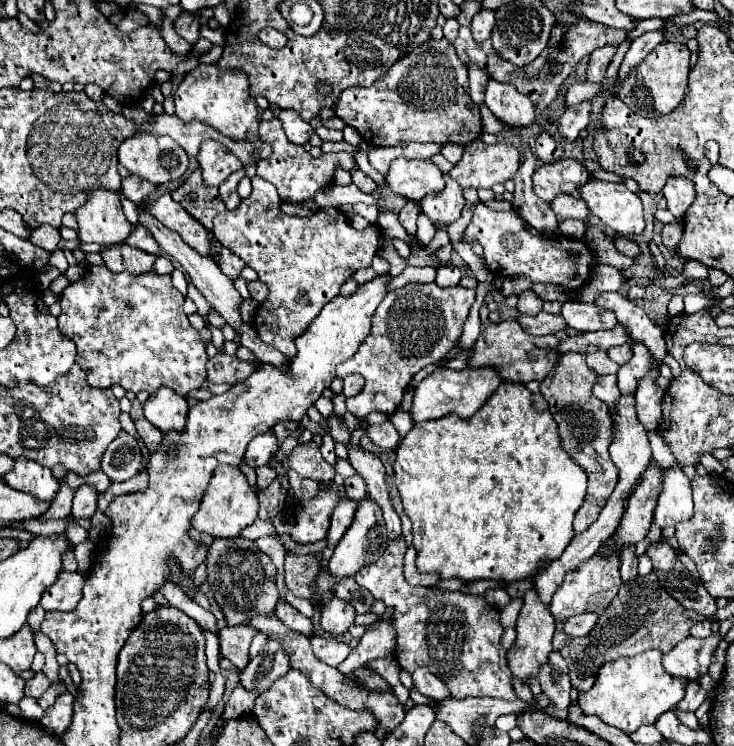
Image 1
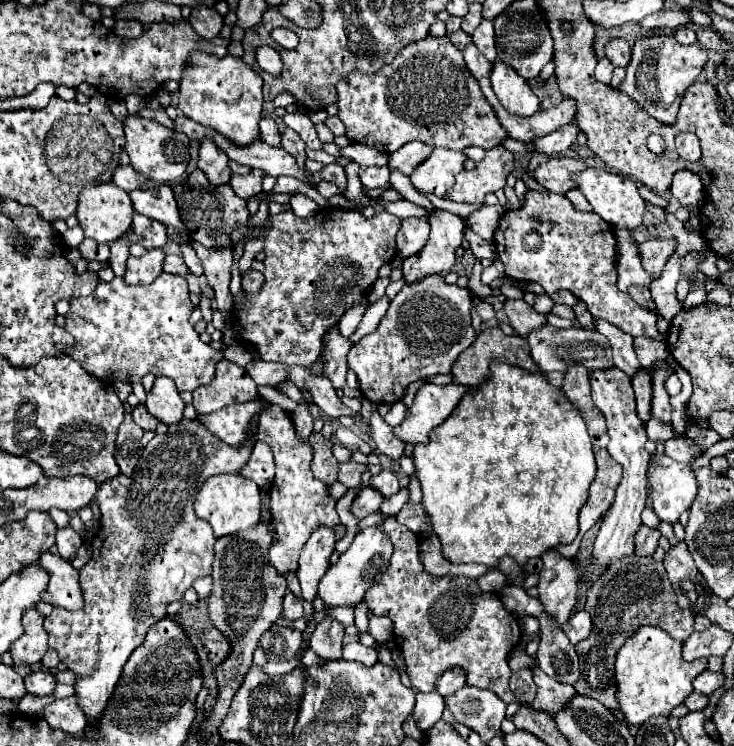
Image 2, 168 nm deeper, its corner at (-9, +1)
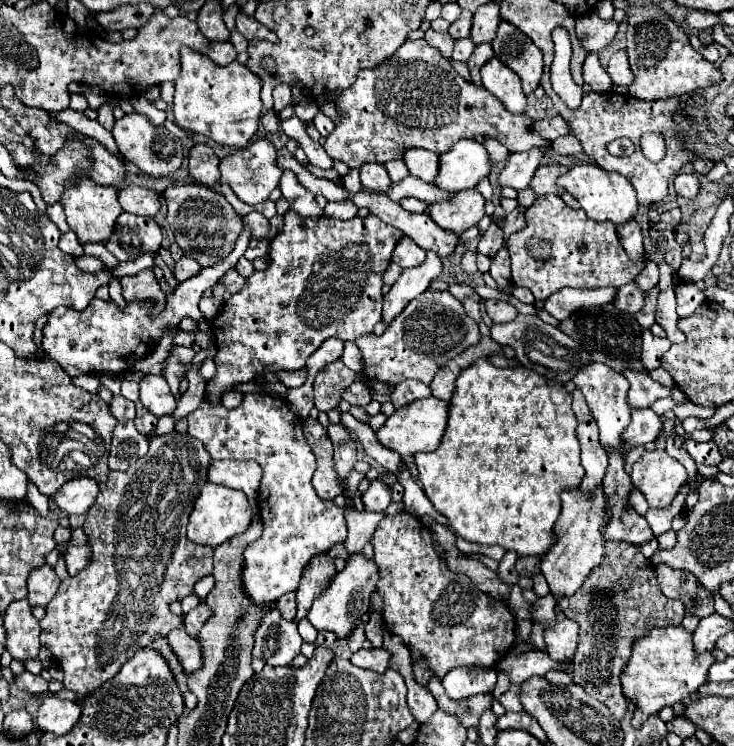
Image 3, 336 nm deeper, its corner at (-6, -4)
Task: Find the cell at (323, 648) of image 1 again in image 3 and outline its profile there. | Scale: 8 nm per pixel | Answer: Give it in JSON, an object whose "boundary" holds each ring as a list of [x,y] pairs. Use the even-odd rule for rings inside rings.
{"boundary":[[[383,647],[379,649],[361,649],[357,653],[351,655],[351,663],[357,665],[357,667],[363,667],[363,669],[373,669],[377,673],[385,673],[389,669],[389,661],[391,661],[391,653]]]}

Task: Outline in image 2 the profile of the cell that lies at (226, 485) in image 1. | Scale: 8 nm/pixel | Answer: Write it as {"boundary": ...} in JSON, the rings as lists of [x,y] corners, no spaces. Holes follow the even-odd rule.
{"boundary":[[[240,474],[210,476],[196,496],[194,510],[200,518],[210,522],[216,538],[234,534],[238,530],[248,530],[260,522],[260,488],[256,488],[252,480],[244,480]]]}

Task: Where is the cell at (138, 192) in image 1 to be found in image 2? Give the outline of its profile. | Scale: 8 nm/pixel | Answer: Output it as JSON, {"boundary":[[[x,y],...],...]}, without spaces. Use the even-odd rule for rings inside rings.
{"boundary":[[[128,164],[128,166],[118,166],[118,168],[116,168],[112,182],[114,182],[116,186],[124,188],[126,192],[134,192],[134,190],[144,188],[146,178],[140,176],[140,174],[138,174],[138,172]]]}

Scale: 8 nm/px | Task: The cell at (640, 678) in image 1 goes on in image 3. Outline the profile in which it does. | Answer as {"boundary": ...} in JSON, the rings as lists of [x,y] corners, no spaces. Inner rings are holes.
{"boundary":[[[681,625],[653,629],[647,637],[637,639],[633,643],[631,659],[621,673],[623,693],[637,705],[633,725],[639,727],[647,717],[657,715],[661,707],[671,707],[673,703],[687,699],[707,681],[707,671],[713,663],[713,653],[697,653],[693,649],[691,633]]]}

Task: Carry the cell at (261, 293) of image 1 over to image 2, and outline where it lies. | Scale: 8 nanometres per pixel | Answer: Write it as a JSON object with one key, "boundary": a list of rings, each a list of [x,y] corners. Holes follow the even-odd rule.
{"boundary":[[[248,270],[248,272],[242,276],[242,286],[244,286],[244,290],[246,290],[246,292],[250,292],[250,294],[260,292],[262,284],[264,284],[264,276],[262,276],[262,272]]]}

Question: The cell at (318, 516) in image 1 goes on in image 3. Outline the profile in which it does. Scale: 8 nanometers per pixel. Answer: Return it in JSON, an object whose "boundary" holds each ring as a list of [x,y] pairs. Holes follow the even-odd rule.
{"boundary":[[[317,555],[311,559],[307,569],[303,571],[301,585],[297,589],[297,621],[301,621],[309,613],[313,601],[329,587],[335,573],[337,569],[329,555]]]}

